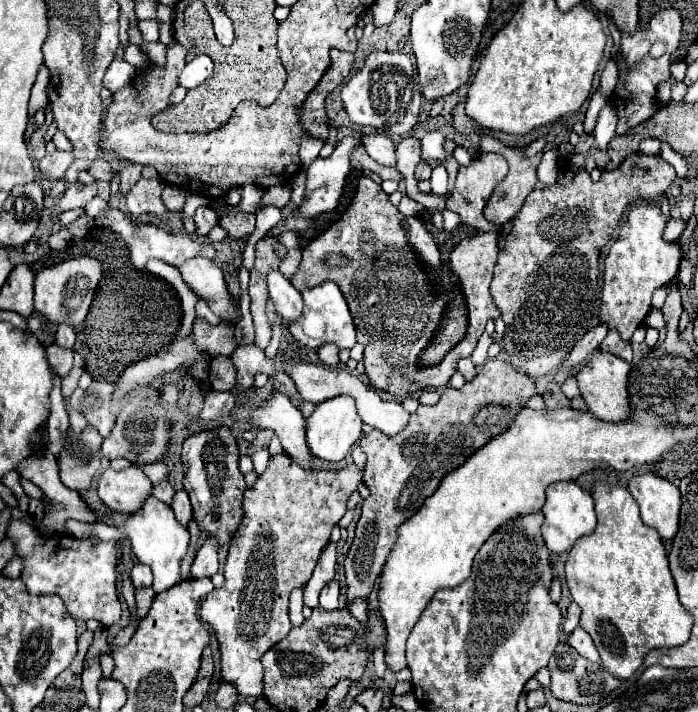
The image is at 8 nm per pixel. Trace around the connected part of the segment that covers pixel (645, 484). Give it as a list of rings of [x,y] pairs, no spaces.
[[[643,473],[629,479],[629,491],[641,509],[643,523],[657,529],[663,539],[673,539],[681,507],[679,489],[659,475]]]

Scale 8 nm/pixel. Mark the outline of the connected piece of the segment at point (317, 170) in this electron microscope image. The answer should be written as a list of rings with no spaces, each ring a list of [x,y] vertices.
[[[343,137],[331,157],[327,159],[317,157],[307,167],[305,197],[303,197],[303,203],[297,207],[297,211],[305,219],[313,219],[315,215],[333,211],[337,207],[337,201],[343,193],[345,179],[353,169],[349,163],[351,151],[359,143],[361,143],[359,137]]]

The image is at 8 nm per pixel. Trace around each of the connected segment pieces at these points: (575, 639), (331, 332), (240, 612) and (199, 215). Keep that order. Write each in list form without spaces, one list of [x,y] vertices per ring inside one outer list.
[[[577,627],[577,629],[573,631],[573,637],[569,637],[567,643],[569,643],[581,657],[585,657],[587,661],[591,661],[591,663],[601,663],[599,653],[597,653],[597,647],[593,645],[591,637],[589,637],[581,627]]]
[[[325,283],[325,285],[319,285],[315,289],[303,291],[303,301],[305,301],[305,307],[303,307],[301,319],[297,323],[289,323],[291,335],[301,345],[317,349],[323,343],[335,343],[341,349],[345,349],[345,347],[351,349],[357,343],[353,317],[349,313],[349,307],[347,307],[347,301],[345,301],[341,289],[335,283]]]
[[[289,455],[269,457],[265,473],[243,495],[243,521],[231,539],[225,561],[225,585],[211,591],[201,605],[201,619],[207,621],[219,639],[223,681],[237,685],[239,695],[261,695],[261,655],[279,643],[289,631],[289,593],[305,587],[333,525],[347,511],[349,495],[361,485],[363,469],[349,465],[341,471],[305,471]]]
[[[201,205],[201,207],[195,211],[193,221],[195,221],[195,225],[197,225],[197,233],[199,233],[199,235],[207,235],[207,233],[219,223],[219,217],[217,217],[215,211],[211,211],[207,205]]]

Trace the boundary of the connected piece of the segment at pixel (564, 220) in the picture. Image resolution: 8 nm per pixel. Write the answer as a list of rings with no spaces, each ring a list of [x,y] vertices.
[[[629,155],[615,171],[605,171],[599,183],[593,183],[589,173],[581,169],[567,185],[553,185],[537,189],[525,199],[517,217],[499,231],[499,259],[495,265],[495,277],[491,283],[491,295],[501,309],[501,317],[507,325],[503,335],[503,347],[509,355],[509,363],[537,379],[549,375],[571,353],[575,343],[583,339],[589,327],[599,323],[599,255],[609,243],[615,227],[619,227],[625,211],[633,203],[657,201],[677,179],[675,169],[659,155]]]

